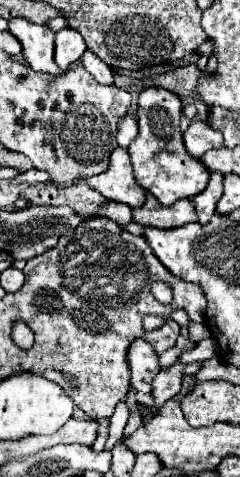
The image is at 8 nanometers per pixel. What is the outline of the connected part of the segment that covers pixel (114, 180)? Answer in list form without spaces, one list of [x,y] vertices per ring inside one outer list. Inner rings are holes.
[[[117,147],[111,155],[109,169],[95,177],[79,178],[67,183],[51,181],[55,187],[66,187],[71,183],[85,180],[93,189],[97,189],[101,195],[105,195],[111,201],[125,203],[129,207],[141,207],[147,191],[137,183],[133,175],[133,165],[129,159],[129,151],[125,147]]]

